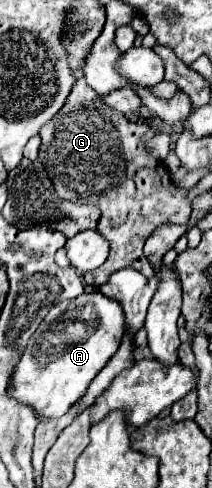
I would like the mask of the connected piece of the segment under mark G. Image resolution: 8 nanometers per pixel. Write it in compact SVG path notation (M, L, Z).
M79 78L65 102L65 106L59 110L59 114L47 122L41 130L41 150L39 150L39 160L43 162L55 192L59 198L69 200L69 202L83 202L89 206L99 206L101 218L99 218L99 234L109 242L111 252L109 258L103 266L99 266L93 272L85 272L85 282L89 286L99 288L107 278L121 268L133 268L143 272L143 276L151 278L155 274L153 266L147 262L143 256L143 244L151 236L151 232L163 224L185 224L191 214L191 204L189 204L189 188L179 188L169 180L169 170L163 162L155 160L151 154L147 154L147 142L155 136L153 128L149 124L141 122L127 122L123 114L117 110L111 110L91 86L83 78Z

